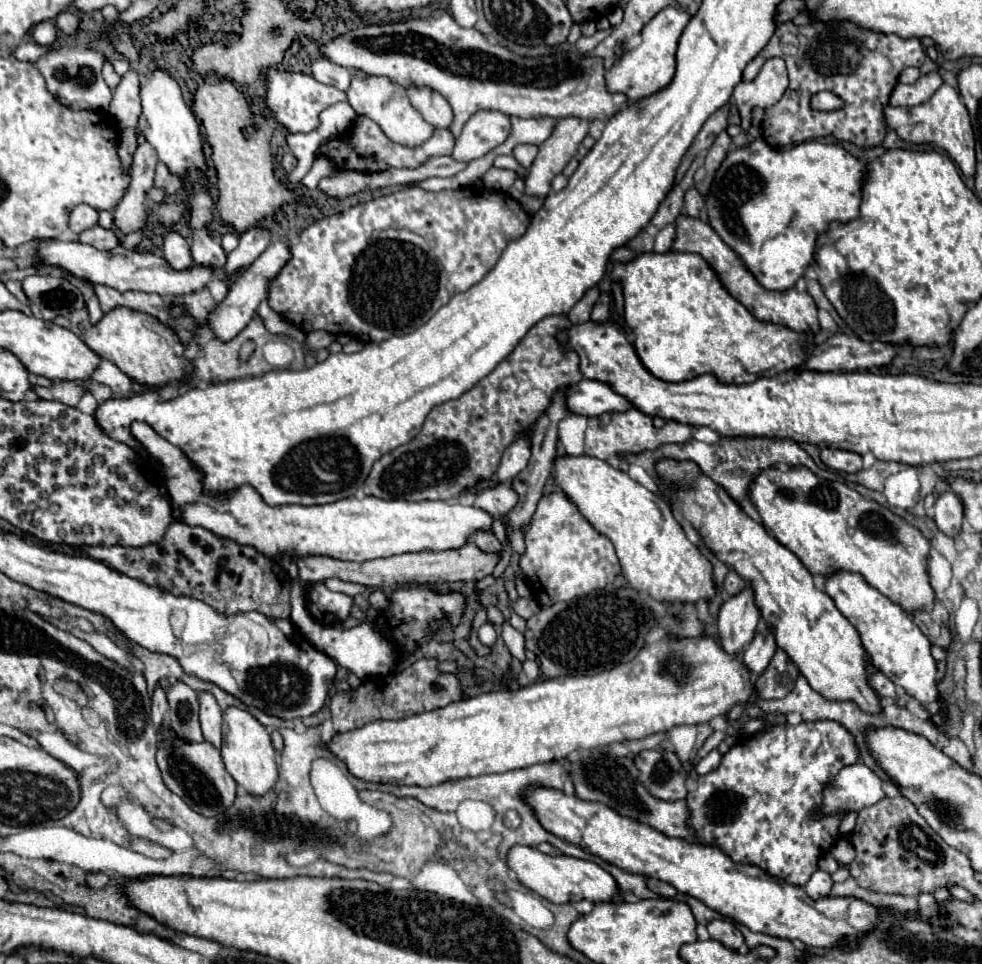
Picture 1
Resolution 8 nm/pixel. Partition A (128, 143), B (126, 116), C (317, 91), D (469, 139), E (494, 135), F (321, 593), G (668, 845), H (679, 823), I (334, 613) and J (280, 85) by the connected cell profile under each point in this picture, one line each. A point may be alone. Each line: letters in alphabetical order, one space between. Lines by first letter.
A
B
C J
D E
F I
G
H

